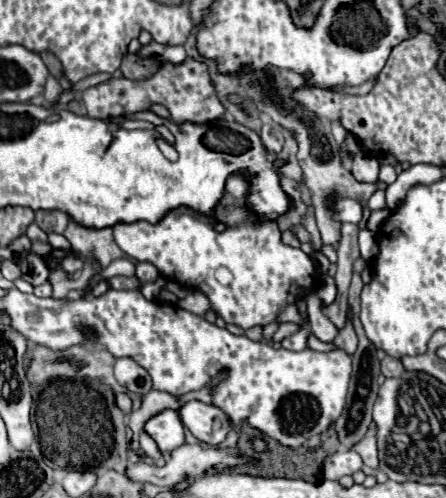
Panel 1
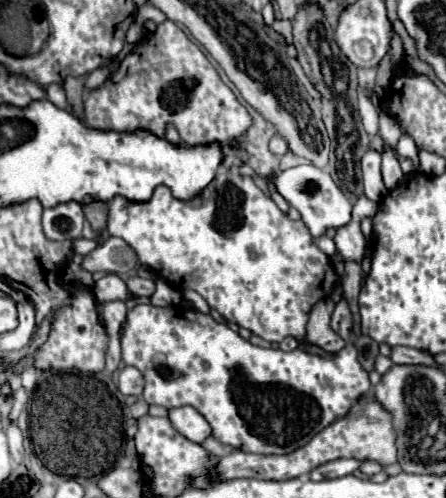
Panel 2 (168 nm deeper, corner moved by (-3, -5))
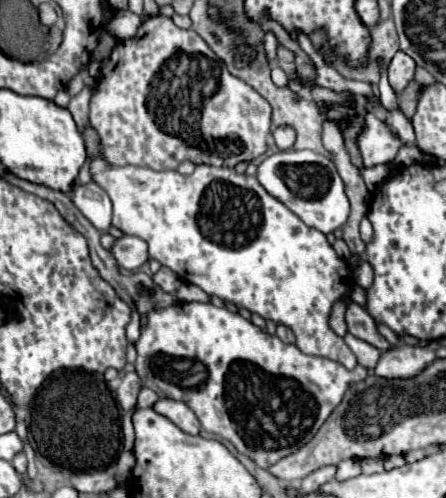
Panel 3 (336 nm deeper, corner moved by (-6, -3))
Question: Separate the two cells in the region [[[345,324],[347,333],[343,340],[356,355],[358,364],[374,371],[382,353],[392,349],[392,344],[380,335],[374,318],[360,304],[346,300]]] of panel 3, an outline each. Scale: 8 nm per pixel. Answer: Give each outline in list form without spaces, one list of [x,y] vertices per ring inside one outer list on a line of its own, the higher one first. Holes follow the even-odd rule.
[[[346,300],[345,324],[347,324],[347,333],[372,344],[380,352],[384,353],[392,349],[392,344],[385,340],[376,329],[374,318],[368,314],[363,306],[351,300]]]
[[[346,333],[343,340],[346,342],[346,345],[350,347],[353,354],[356,355],[358,364],[361,364],[361,366],[364,366],[366,369],[374,371],[383,352],[380,352],[380,350],[372,346],[372,344],[368,344],[368,342],[364,342],[364,340],[360,340],[349,333]]]

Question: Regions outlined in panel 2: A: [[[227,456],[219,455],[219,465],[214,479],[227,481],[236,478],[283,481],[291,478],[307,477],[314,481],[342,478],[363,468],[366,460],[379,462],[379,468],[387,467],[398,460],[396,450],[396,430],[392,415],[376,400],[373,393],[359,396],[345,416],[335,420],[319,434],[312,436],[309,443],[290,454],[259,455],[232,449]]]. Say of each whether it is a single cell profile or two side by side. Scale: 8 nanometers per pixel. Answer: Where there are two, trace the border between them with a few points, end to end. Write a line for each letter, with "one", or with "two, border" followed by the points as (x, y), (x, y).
A: two, border (363, 464), (358, 459), (352, 457), (340, 457), (317, 465), (306, 476)

